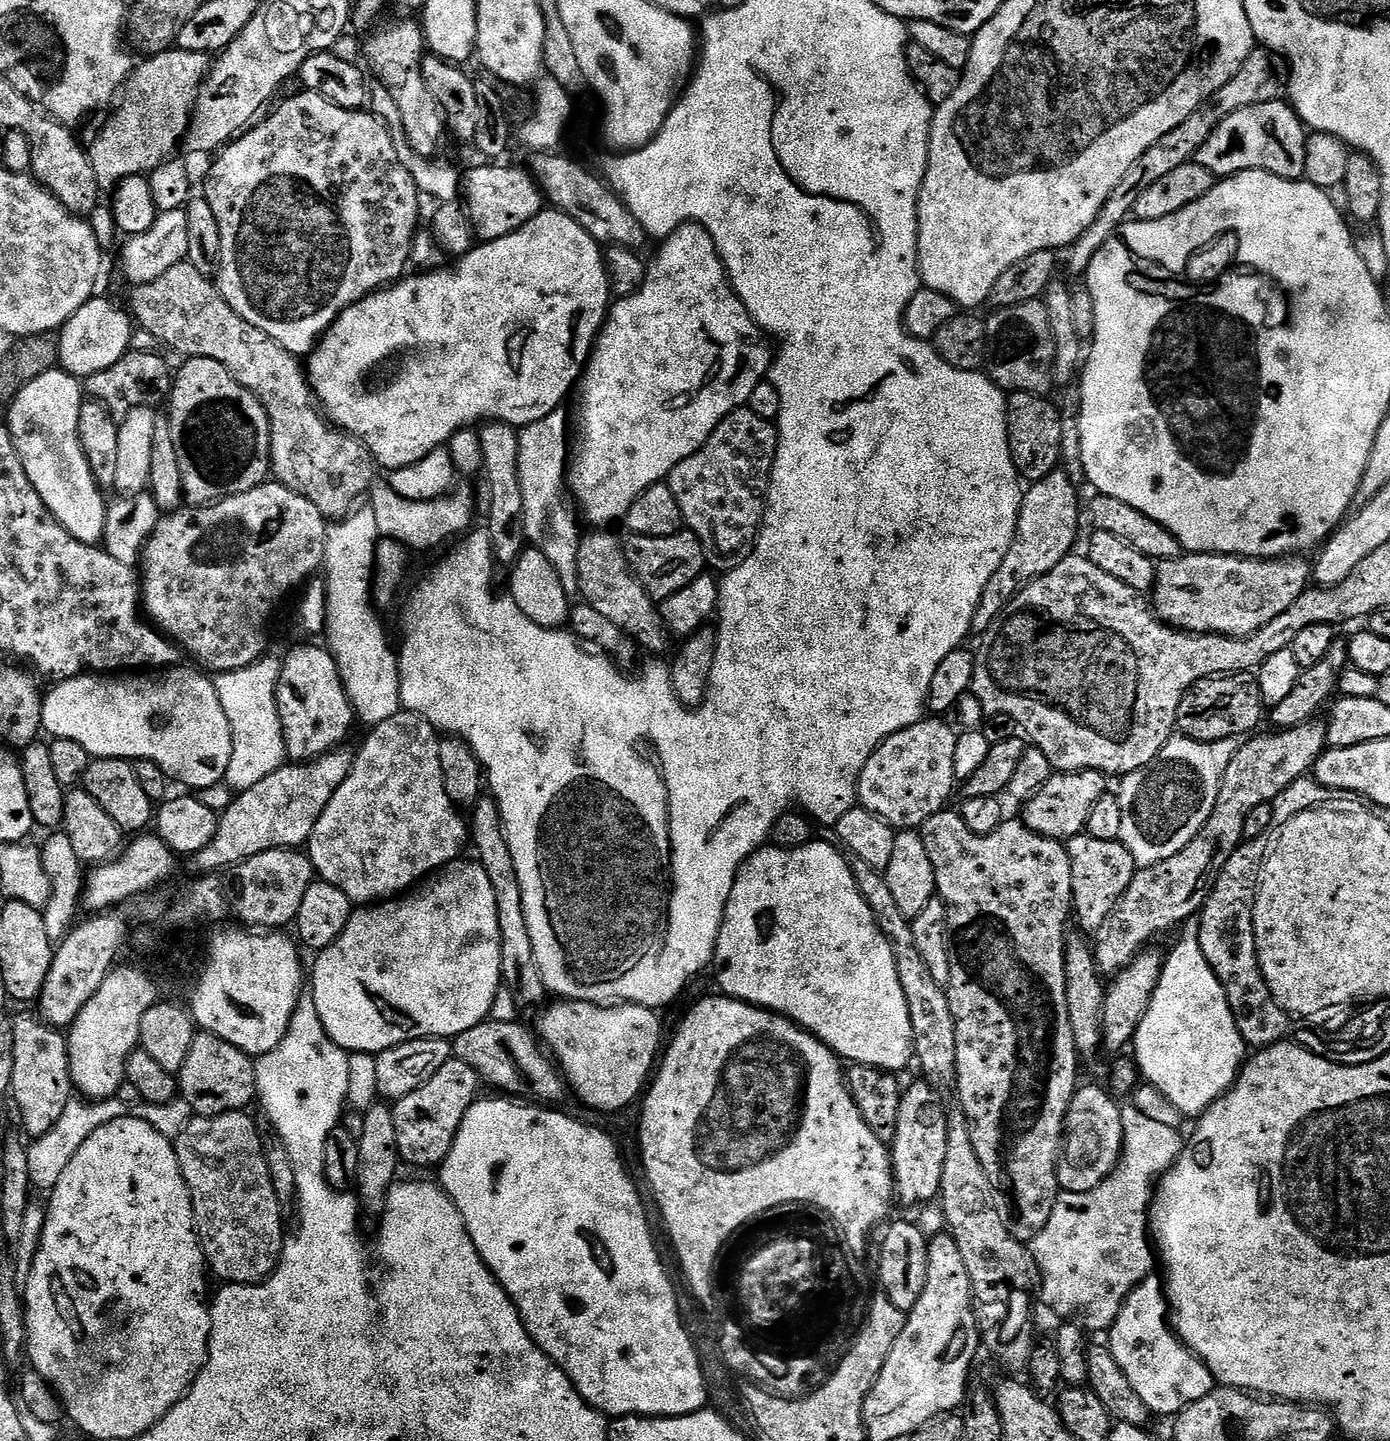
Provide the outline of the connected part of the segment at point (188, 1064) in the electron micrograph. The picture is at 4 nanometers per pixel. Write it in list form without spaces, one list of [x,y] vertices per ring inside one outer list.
[[[201,1031],[193,1038],[185,1064],[178,1073],[178,1092],[197,1116],[221,1116],[247,1109],[247,1104],[257,1099],[256,1060],[238,1050],[238,1046],[230,1046],[230,1042]]]

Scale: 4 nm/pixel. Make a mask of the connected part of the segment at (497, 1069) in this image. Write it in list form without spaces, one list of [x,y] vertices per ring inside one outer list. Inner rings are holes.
[[[489,1018],[478,1026],[470,1026],[463,1034],[455,1037],[455,1059],[466,1062],[470,1070],[480,1075],[485,1085],[493,1084],[501,1088],[501,1093],[516,1098],[537,1096],[537,1101],[560,1100],[566,1096],[566,1081],[555,1060],[546,1051],[539,1035],[524,1024],[515,1024],[512,1020]],[[508,1092],[513,1092],[508,1093]]]

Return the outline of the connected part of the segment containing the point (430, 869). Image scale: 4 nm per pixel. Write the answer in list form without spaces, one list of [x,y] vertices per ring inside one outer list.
[[[401,710],[394,718],[386,718],[386,722],[375,725],[371,729],[372,732],[364,740],[360,752],[355,753],[352,769],[346,778],[346,782],[342,782],[342,786],[338,786],[338,790],[334,794],[334,798],[330,798],[330,802],[326,806],[326,810],[322,810],[322,818],[318,818],[318,826],[314,826],[314,830],[310,834],[306,845],[306,855],[312,862],[315,875],[321,880],[325,880],[330,886],[338,886],[338,890],[342,890],[342,894],[346,894],[346,898],[350,898],[353,905],[371,906],[377,902],[383,902],[389,898],[399,897],[401,894],[407,893],[413,886],[419,885],[425,878],[431,877],[433,873],[461,859],[460,852],[470,840],[470,828],[462,817],[461,809],[450,802],[450,794],[446,794],[446,786],[442,786],[442,766],[440,765],[440,741],[435,728],[430,722],[426,722],[420,716],[415,716],[413,712],[405,712]]]

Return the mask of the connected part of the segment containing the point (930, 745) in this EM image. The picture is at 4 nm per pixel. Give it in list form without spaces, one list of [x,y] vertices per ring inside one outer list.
[[[925,718],[883,740],[860,775],[856,791],[859,807],[870,810],[870,814],[882,818],[897,830],[919,829],[934,814],[945,811],[947,804],[944,803],[951,798],[952,787],[958,784],[954,774],[954,749],[958,747],[958,732],[944,720],[947,719]]]

